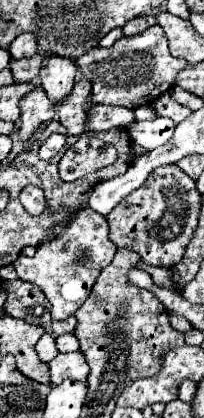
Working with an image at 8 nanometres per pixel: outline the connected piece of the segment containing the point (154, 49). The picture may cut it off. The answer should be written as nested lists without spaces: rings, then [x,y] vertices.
[[[154,25],[134,37],[122,37],[110,49],[94,47],[82,57],[74,59],[74,63],[82,75],[94,83],[90,95],[92,105],[114,105],[128,109],[152,103],[158,95],[174,87],[178,71],[186,65],[184,59],[174,59],[170,55],[168,41],[160,25]]]

